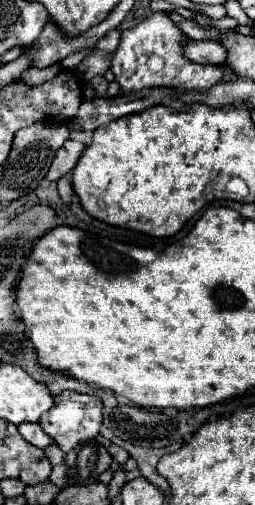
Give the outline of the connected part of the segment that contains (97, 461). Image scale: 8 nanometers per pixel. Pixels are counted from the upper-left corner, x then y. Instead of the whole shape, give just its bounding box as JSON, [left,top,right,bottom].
[45,440,113,488]

